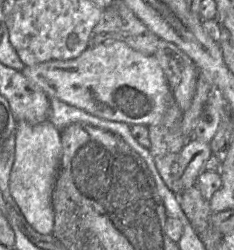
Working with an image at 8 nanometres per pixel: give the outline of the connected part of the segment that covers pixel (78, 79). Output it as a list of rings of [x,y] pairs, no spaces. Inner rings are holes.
[[[105,41],[87,47],[78,57],[70,60],[49,60],[32,66],[25,66],[22,74],[47,97],[57,98],[94,116],[129,125],[157,123],[164,115],[171,101],[171,89],[158,60],[154,55],[144,55],[123,41]]]

